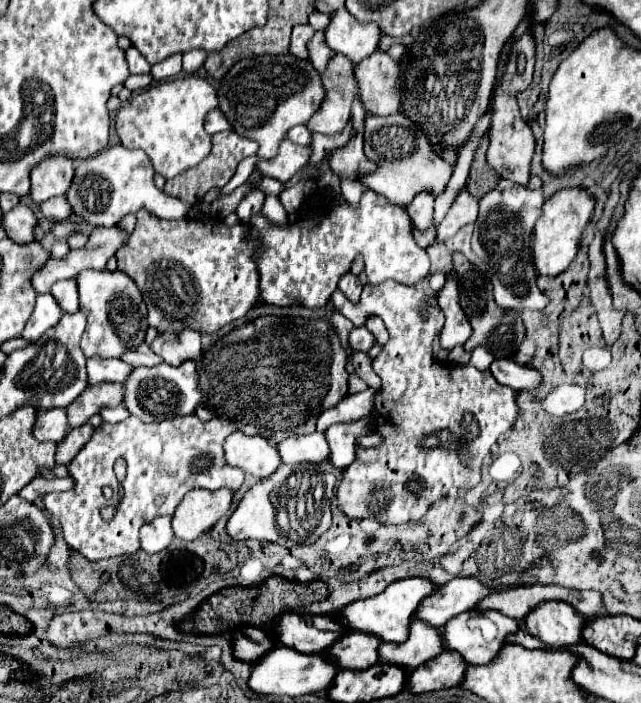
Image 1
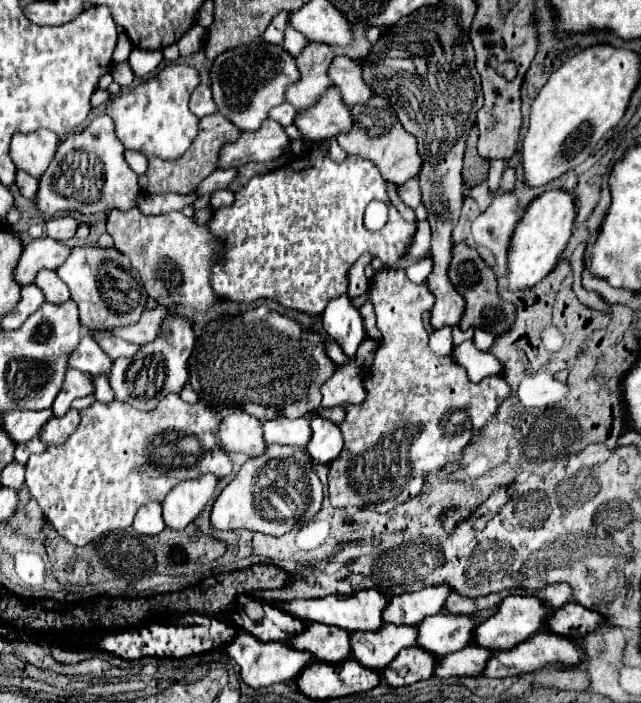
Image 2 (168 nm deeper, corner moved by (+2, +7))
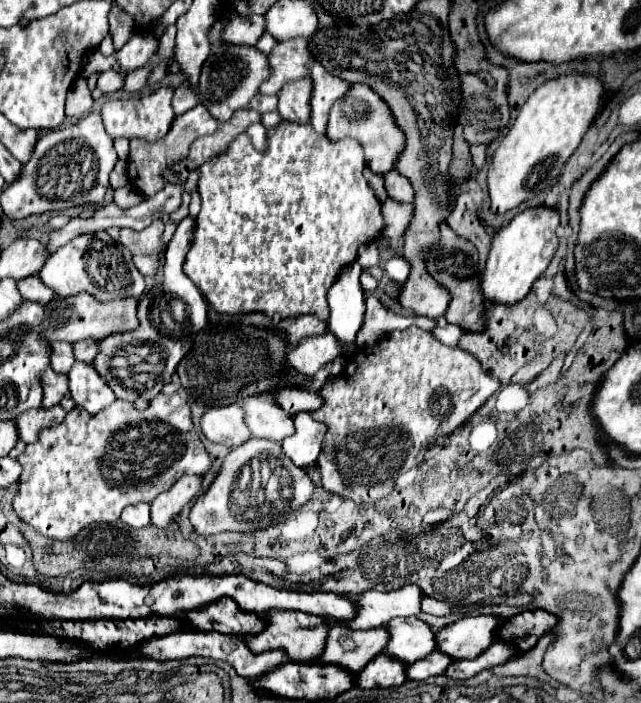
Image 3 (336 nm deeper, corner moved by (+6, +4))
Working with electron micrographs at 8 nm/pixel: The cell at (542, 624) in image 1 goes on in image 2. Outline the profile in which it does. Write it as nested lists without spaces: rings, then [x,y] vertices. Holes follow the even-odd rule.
[[[507,597],[503,599],[503,603],[499,605],[497,613],[493,617],[489,617],[487,621],[479,623],[473,631],[473,645],[489,649],[489,651],[505,651],[515,647],[517,643],[521,643],[523,639],[529,639],[535,631],[543,629],[543,623],[547,621],[549,609],[537,599],[537,597]]]

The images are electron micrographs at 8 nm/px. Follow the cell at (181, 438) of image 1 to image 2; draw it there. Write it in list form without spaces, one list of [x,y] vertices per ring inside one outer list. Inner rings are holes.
[[[179,395],[163,397],[151,411],[139,411],[123,401],[93,403],[81,413],[81,423],[61,445],[47,445],[39,455],[27,461],[25,483],[37,499],[47,523],[71,545],[87,545],[101,533],[125,529],[133,523],[135,511],[147,501],[163,501],[165,495],[183,479],[195,479],[203,473],[225,477],[231,473],[227,453],[217,445],[219,421],[203,403],[185,403]]]

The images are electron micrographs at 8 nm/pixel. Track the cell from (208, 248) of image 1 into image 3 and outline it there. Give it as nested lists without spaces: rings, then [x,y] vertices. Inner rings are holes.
[[[155,220],[151,226],[147,226],[141,232],[121,228],[119,242],[131,252],[133,262],[143,276],[155,276],[163,266],[163,258],[161,258],[165,250],[161,242],[163,228],[165,228],[163,220]]]

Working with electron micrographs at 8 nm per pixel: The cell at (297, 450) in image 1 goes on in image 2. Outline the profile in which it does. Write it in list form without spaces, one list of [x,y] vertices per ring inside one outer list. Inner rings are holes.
[[[281,415],[275,419],[263,421],[263,439],[265,439],[265,443],[305,447],[307,439],[311,439],[309,417],[287,419]]]

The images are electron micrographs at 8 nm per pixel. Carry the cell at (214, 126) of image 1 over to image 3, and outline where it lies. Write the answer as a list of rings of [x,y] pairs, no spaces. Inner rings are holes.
[[[179,86],[173,96],[173,110],[175,114],[185,114],[187,110],[195,108],[199,104],[199,94],[191,90],[189,86]]]

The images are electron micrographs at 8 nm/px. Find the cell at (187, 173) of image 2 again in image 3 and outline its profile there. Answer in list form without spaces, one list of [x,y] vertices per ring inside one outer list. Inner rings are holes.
[[[199,104],[193,110],[189,110],[187,114],[181,114],[175,118],[165,140],[159,140],[159,142],[131,140],[131,152],[129,152],[129,160],[127,160],[129,182],[145,196],[149,196],[149,198],[155,196],[167,184],[163,178],[165,168],[171,168],[175,162],[183,162],[187,158],[187,150],[189,150],[191,142],[195,142],[195,138],[199,138],[203,134],[213,134],[217,130],[217,126],[219,126],[219,122],[215,122],[211,118],[211,114],[207,112],[207,108],[203,104]]]

